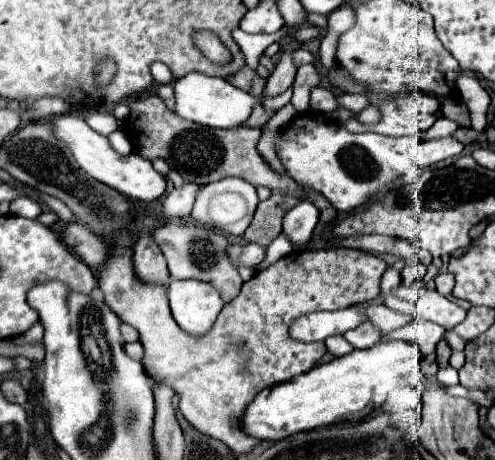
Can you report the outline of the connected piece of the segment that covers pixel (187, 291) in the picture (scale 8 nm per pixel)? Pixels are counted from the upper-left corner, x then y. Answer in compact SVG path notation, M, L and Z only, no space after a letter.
M171 280L167 296L175 322L191 336L207 334L223 308L219 292L199 280Z

